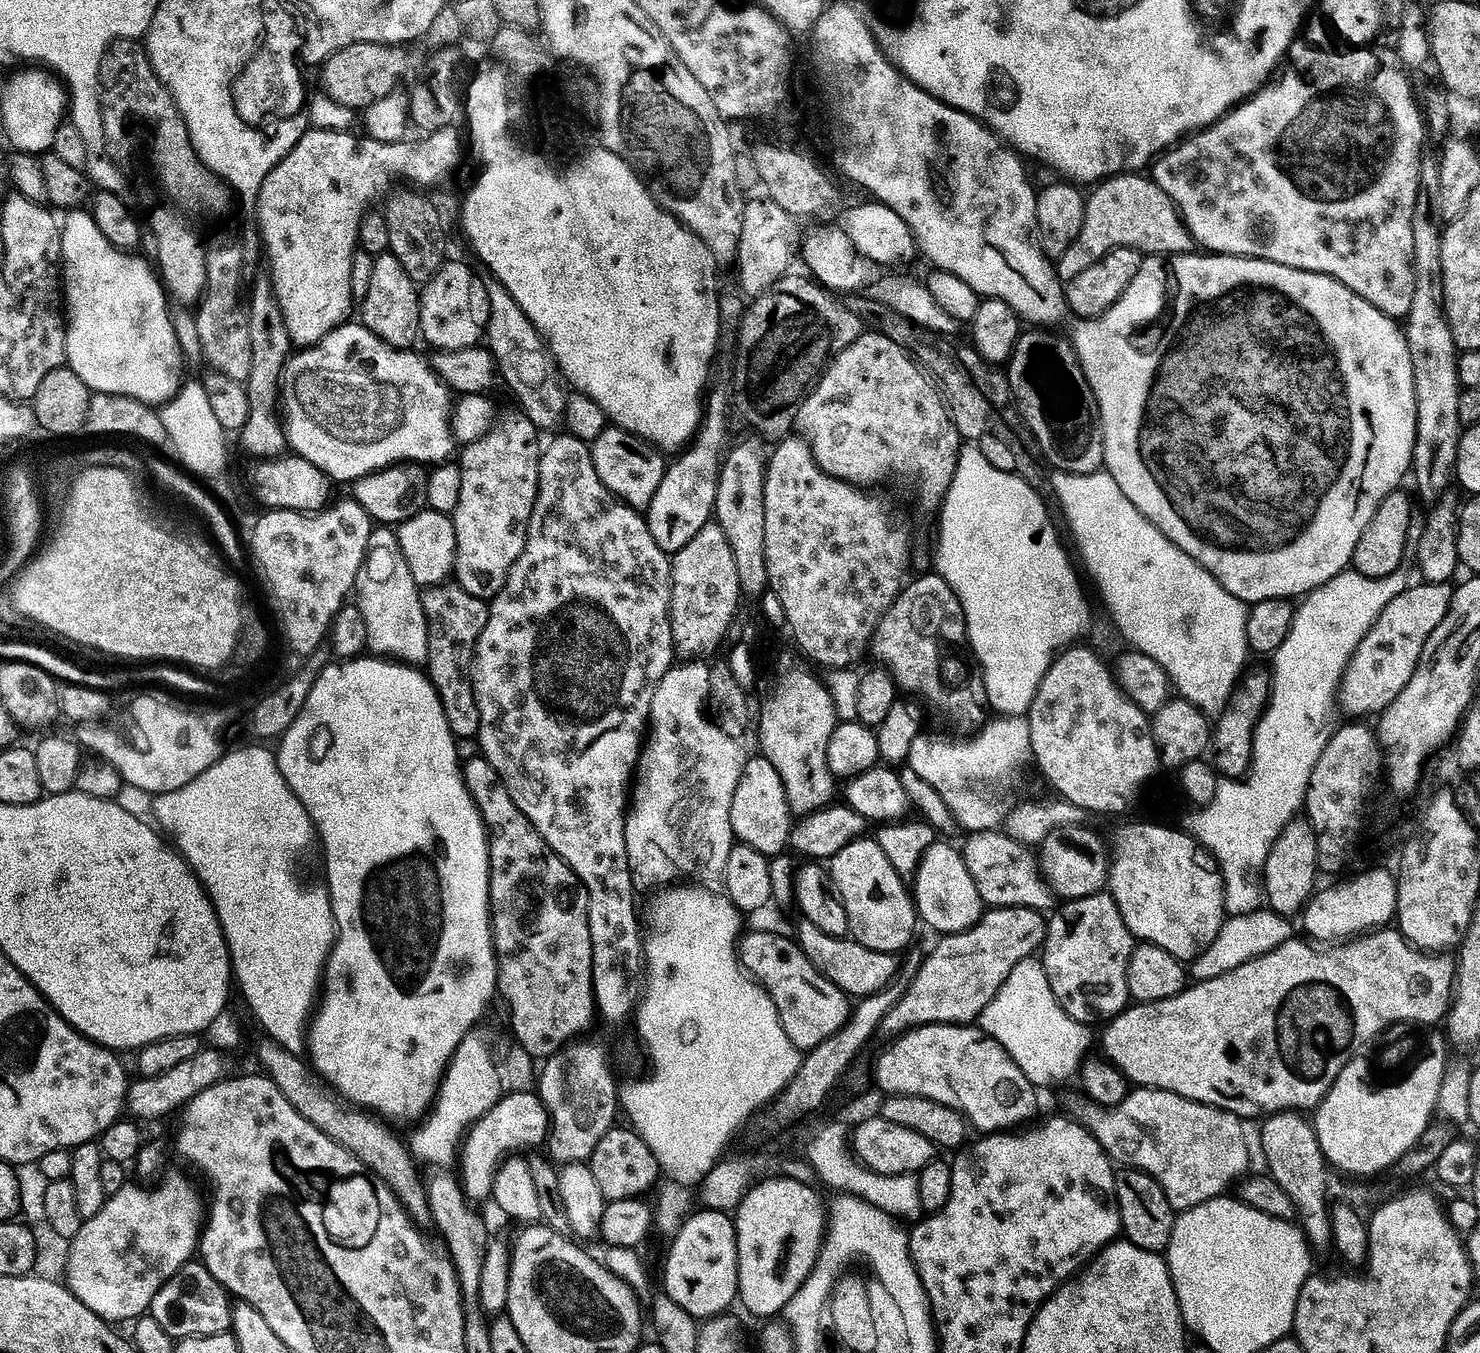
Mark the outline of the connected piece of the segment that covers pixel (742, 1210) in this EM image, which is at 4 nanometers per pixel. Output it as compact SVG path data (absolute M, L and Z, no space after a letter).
M768 1179L746 1194L734 1213L738 1242L739 1303L752 1316L776 1318L810 1278L826 1239L826 1204L808 1184Z

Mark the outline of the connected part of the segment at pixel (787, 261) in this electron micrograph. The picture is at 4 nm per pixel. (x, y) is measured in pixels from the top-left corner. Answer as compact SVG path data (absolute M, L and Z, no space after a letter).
M769 198L751 199L747 203L736 268L740 270L740 282L749 297L766 292L791 273L798 234L796 225L797 219Z

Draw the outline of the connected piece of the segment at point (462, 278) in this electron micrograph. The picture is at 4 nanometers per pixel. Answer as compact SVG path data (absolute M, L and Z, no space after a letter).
M448 260L442 265L441 269L435 274L427 284L423 285L420 295L421 326L420 333L423 341L432 345L437 351L459 351L477 347L483 336L485 328L488 326L490 304L488 287L485 281L481 281L473 270L462 262Z

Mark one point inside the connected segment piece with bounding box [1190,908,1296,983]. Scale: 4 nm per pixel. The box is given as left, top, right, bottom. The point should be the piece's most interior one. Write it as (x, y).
(1244, 938)

